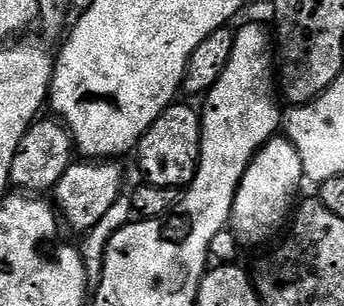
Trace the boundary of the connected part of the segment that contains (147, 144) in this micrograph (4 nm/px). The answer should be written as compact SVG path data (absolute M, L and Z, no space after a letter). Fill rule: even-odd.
M175 101L166 108L138 142L136 156L141 178L157 187L185 188L194 180L202 144L202 117L197 110Z

